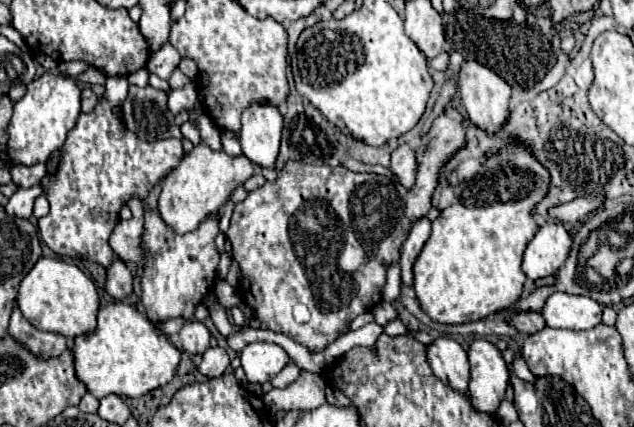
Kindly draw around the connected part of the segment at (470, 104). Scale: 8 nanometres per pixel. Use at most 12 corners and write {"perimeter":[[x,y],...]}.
{"perimeter":[[466,62],[458,94],[468,118],[494,136],[510,116],[510,86]]}

